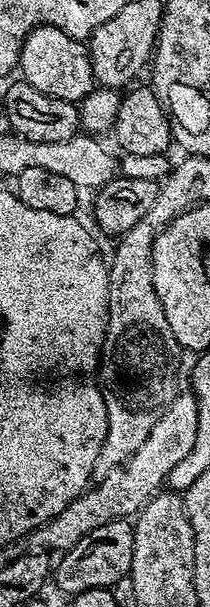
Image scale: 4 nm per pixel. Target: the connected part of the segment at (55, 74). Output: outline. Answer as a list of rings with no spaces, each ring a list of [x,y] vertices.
[[[36,26],[30,32],[21,49],[19,74],[39,92],[74,104],[80,104],[95,89],[88,45],[80,38],[67,36],[58,26]]]

